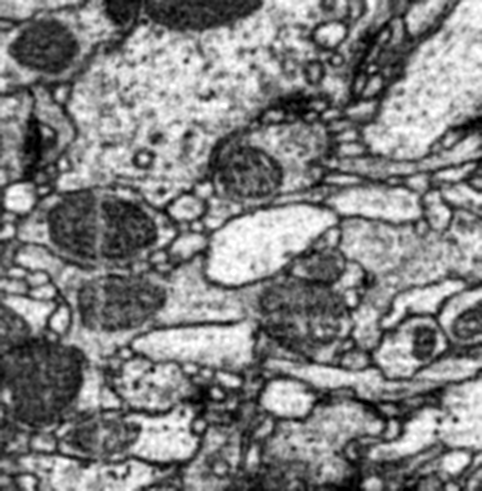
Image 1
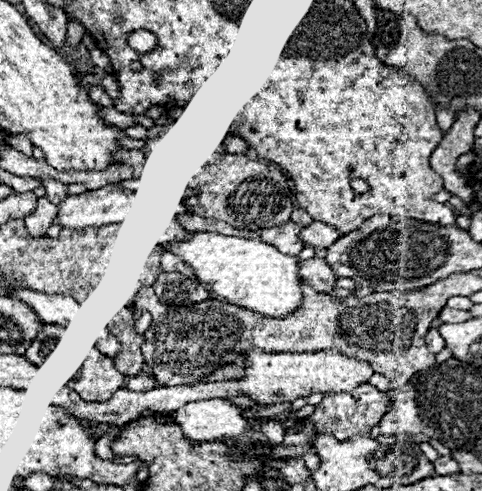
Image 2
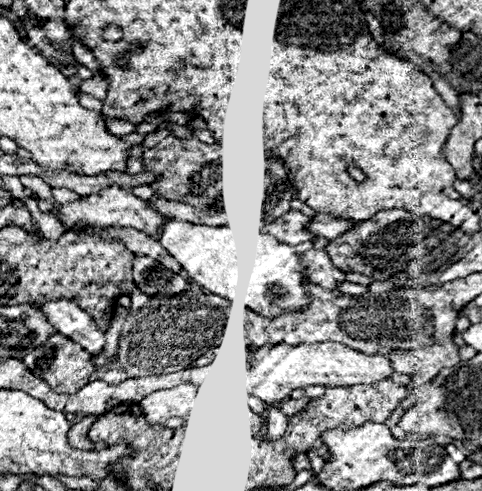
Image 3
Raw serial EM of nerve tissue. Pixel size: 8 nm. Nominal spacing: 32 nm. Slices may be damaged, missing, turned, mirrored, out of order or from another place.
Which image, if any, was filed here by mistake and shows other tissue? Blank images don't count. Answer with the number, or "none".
none

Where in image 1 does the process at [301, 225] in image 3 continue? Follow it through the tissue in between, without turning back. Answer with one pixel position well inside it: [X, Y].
[220, 209]

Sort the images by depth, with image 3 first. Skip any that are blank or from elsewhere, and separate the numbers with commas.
3, 2, 1

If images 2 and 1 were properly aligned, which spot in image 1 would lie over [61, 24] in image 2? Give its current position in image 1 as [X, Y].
[410, 19]

